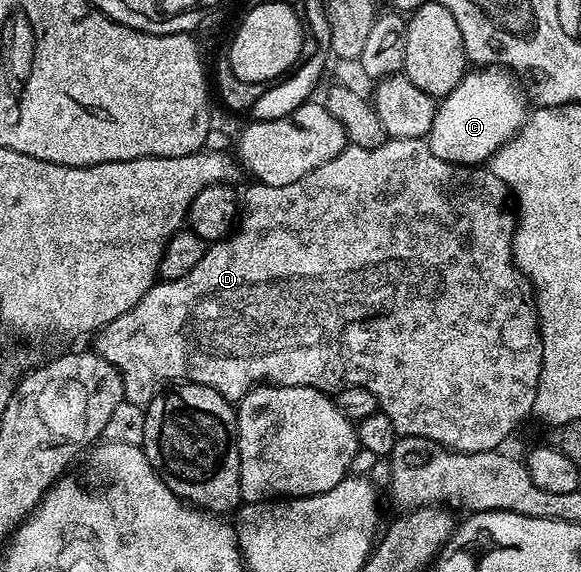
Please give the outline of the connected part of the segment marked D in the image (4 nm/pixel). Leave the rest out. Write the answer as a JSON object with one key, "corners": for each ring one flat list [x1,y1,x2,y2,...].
{"corners":[[387,139,385,144,375,148,361,148,355,144,350,144,332,162,324,162,324,166,316,166,312,174,304,174,296,182,288,182,288,186,268,186,257,182,251,183,251,188,246,193,242,192,240,196,240,219,236,224,236,231,226,237,225,240,218,240,207,247,204,258,184,278,175,280,164,280,156,282,136,302,128,314,120,314,112,323,106,325,93,337,93,351,114,367,122,379,122,394,127,401,130,400,139,406,145,406,154,399,160,386,169,385,171,382,185,382,187,384,203,384,212,390,216,390,224,399,231,402,237,402,250,391,251,388,260,384,279,384,280,386,304,386,305,388,320,388,323,390,337,390,344,387,367,388,376,394,379,409,390,419,395,433,399,437,419,436,428,438,432,442,442,444,451,452,492,452,503,447,502,443,509,438,514,432,514,427,521,422,527,415,533,413,534,403,536,402,536,386,540,382,540,370,542,369,542,335,538,329,538,310,534,307,532,299,532,289,530,281,519,272,518,267,514,264,514,251,512,242,514,241,514,230,516,227,516,216,512,211,511,201,508,199,508,189,506,184,496,174,482,166,463,166,461,164,449,164,436,154,432,154,429,143,425,139,420,140,392,140]]}

